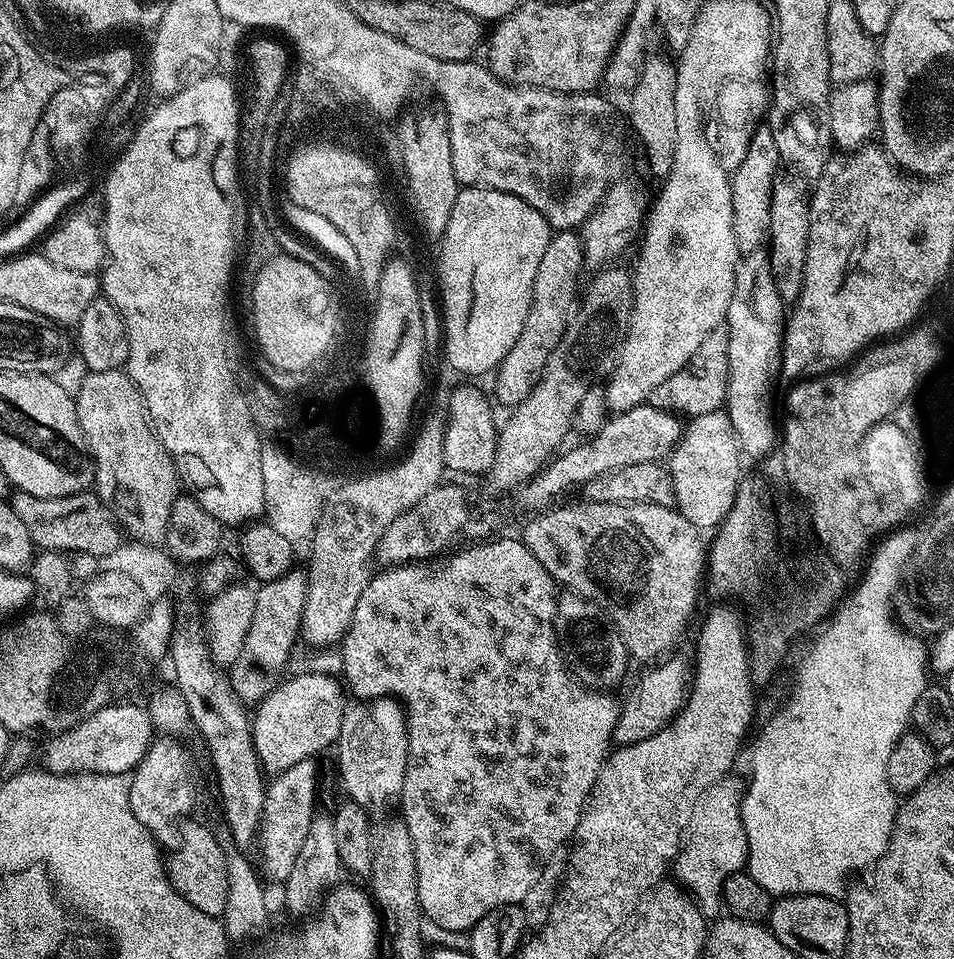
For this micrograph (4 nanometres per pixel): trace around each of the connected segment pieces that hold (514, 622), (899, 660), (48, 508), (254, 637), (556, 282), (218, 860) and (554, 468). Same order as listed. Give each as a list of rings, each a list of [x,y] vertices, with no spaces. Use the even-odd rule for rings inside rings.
[[[523,539],[476,542],[465,552],[452,556],[441,568],[431,568],[428,562],[388,566],[377,571],[372,580],[362,590],[358,606],[354,606],[354,618],[348,633],[342,641],[344,648],[344,676],[346,688],[357,701],[395,698],[400,701],[408,722],[408,765],[404,775],[404,785],[400,791],[399,803],[404,803],[402,818],[410,830],[416,859],[416,877],[418,878],[418,902],[423,919],[437,924],[444,932],[464,932],[472,929],[486,913],[505,904],[519,905],[532,892],[532,887],[540,880],[544,872],[544,863],[556,852],[559,844],[567,845],[572,839],[592,787],[600,773],[600,767],[608,758],[613,747],[612,736],[604,732],[564,732],[564,716],[560,718],[558,700],[538,698],[536,686],[528,686],[528,680],[522,680],[522,656],[518,656],[518,630],[524,628],[528,620],[528,606],[538,606],[544,596],[544,590],[550,590],[550,596],[558,596],[558,585],[547,570],[530,554]]]
[[[896,530],[885,535],[871,549],[866,567],[858,583],[849,592],[843,603],[831,613],[830,619],[823,625],[824,633],[813,642],[808,657],[801,662],[800,673],[796,676],[796,689],[793,690],[792,697],[769,718],[768,725],[761,730],[760,737],[757,738],[756,745],[752,748],[752,777],[747,777],[744,795],[740,801],[740,817],[748,839],[746,871],[772,898],[801,896],[802,894],[839,897],[845,891],[844,879],[847,878],[848,872],[858,871],[857,873],[859,873],[861,870],[871,868],[890,842],[892,824],[896,821],[898,811],[898,796],[888,785],[886,764],[894,746],[909,727],[914,702],[926,686],[924,671],[927,673],[930,668],[930,652],[925,641],[898,626],[897,621],[890,615],[894,608],[892,601],[894,590],[899,589],[902,583],[902,573],[917,542],[915,535],[911,536],[910,533],[902,531],[904,530]]]
[[[16,490],[11,493],[12,509],[22,518],[37,549],[49,552],[85,552],[88,556],[108,556],[120,548],[122,529],[107,504],[91,491],[66,498],[34,498],[34,494]]]
[[[293,570],[282,578],[274,578],[274,582],[260,584],[255,589],[254,622],[250,622],[250,634],[246,634],[244,648],[230,668],[230,683],[234,694],[245,705],[259,704],[281,683],[285,675],[284,667],[292,656],[292,647],[296,640],[298,644],[301,639],[300,623],[308,593],[308,581],[303,571]]]
[[[572,230],[557,231],[552,237],[550,246],[546,246],[546,254],[542,254],[542,262],[534,278],[532,301],[530,310],[526,314],[526,322],[522,326],[522,334],[518,334],[518,342],[510,346],[510,354],[506,354],[506,358],[502,358],[500,367],[495,369],[497,405],[498,403],[508,404],[507,406],[521,404],[530,394],[530,390],[534,390],[534,386],[540,381],[540,375],[550,354],[554,354],[574,315],[574,309],[578,304],[578,289],[581,287],[580,271],[585,271],[585,268],[584,245],[581,237]]]
[[[187,824],[183,825],[185,828],[180,832],[180,845],[177,846],[176,853],[167,857],[168,877],[181,900],[198,906],[198,910],[206,914],[223,917],[228,894],[225,845],[222,846],[216,841],[216,836],[210,829],[203,828],[200,824]]]
[[[650,402],[642,403],[636,408],[606,419],[600,432],[591,437],[590,442],[584,442],[586,444],[581,448],[572,448],[569,452],[561,451],[559,455],[549,460],[536,475],[528,479],[528,483],[521,484],[515,489],[516,504],[522,511],[528,512],[527,514],[547,512],[553,506],[559,505],[565,499],[563,496],[567,492],[574,491],[576,487],[577,491],[596,476],[639,463],[663,461],[663,456],[667,457],[681,443],[681,440],[681,417],[663,412]]]

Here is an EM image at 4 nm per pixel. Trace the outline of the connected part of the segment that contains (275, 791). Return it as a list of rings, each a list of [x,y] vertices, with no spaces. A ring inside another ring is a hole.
[[[314,758],[304,759],[292,766],[289,770],[277,773],[267,785],[264,794],[263,814],[260,819],[260,830],[258,833],[258,849],[262,856],[261,873],[282,884],[288,880],[291,870],[294,868],[294,862],[297,861],[298,854],[301,852],[302,843],[306,840],[304,828],[310,828],[312,823],[308,820],[308,812],[316,812],[318,808],[318,790],[312,787],[312,767],[317,764]],[[292,792],[300,792],[300,796],[304,796],[304,792],[308,792],[308,804],[304,804],[304,800],[296,800],[296,796],[292,796]]]

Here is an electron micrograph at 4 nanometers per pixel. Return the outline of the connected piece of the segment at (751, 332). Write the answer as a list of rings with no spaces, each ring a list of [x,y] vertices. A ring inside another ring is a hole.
[[[759,248],[747,253],[736,268],[735,288],[727,307],[725,327],[730,338],[727,398],[725,409],[731,418],[735,434],[739,438],[741,451],[748,457],[765,459],[775,449],[778,440],[778,428],[772,418],[772,384],[780,374],[780,356],[783,348],[784,326],[786,323],[786,303],[779,293],[777,279],[772,271],[770,253]]]

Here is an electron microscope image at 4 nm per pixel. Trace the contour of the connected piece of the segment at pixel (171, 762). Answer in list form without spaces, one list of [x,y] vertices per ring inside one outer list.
[[[156,738],[153,739],[152,743],[148,745],[148,753],[145,754],[144,757],[140,760],[139,766],[135,768],[135,770],[131,773],[132,785],[130,786],[130,808],[134,810],[134,818],[138,818],[138,822],[144,828],[147,828],[149,833],[157,834],[156,832],[160,832],[163,830],[167,824],[172,824],[175,820],[183,821],[185,818],[183,816],[188,816],[192,811],[196,808],[196,795],[199,794],[200,788],[196,785],[196,768],[192,765],[192,756],[187,752],[186,749],[180,745],[181,741],[176,738]]]

